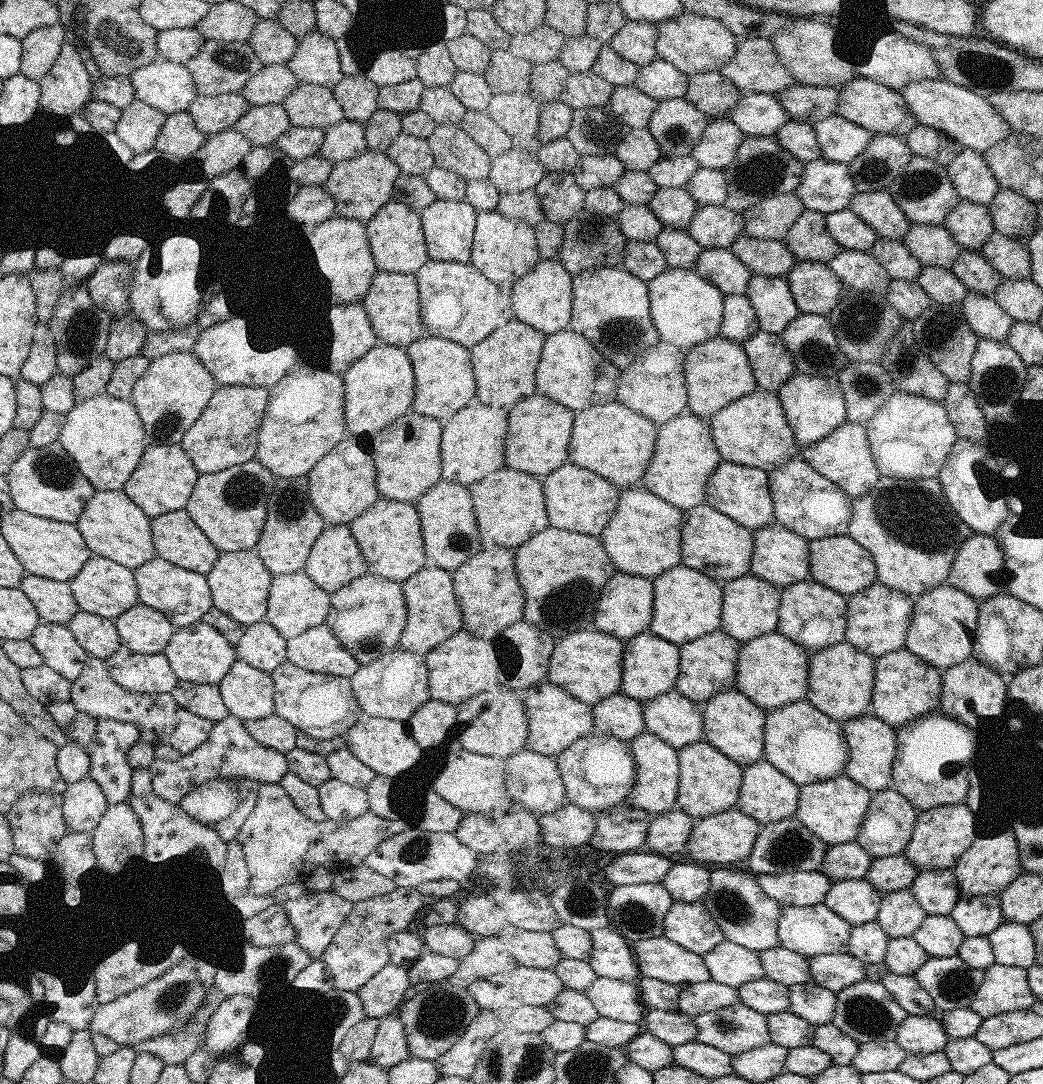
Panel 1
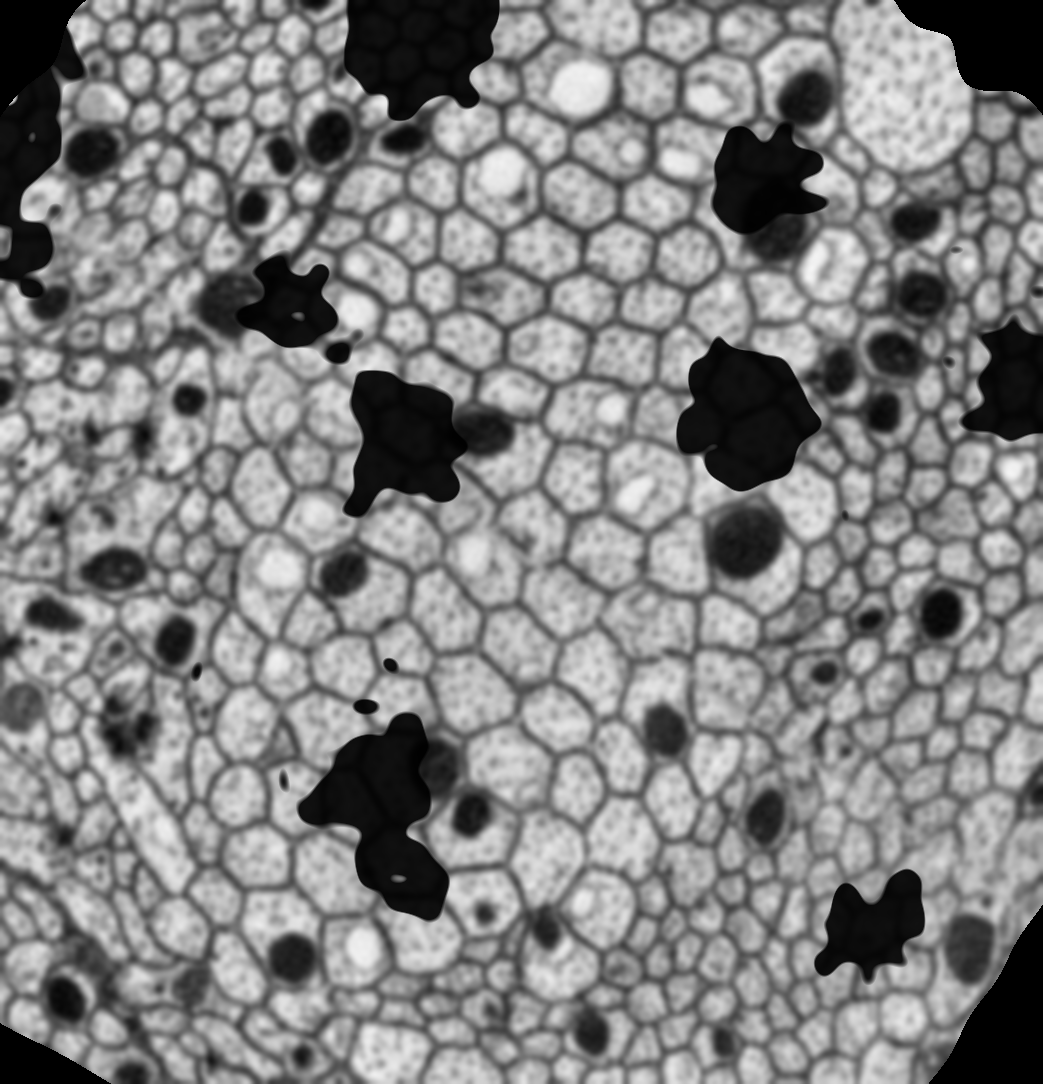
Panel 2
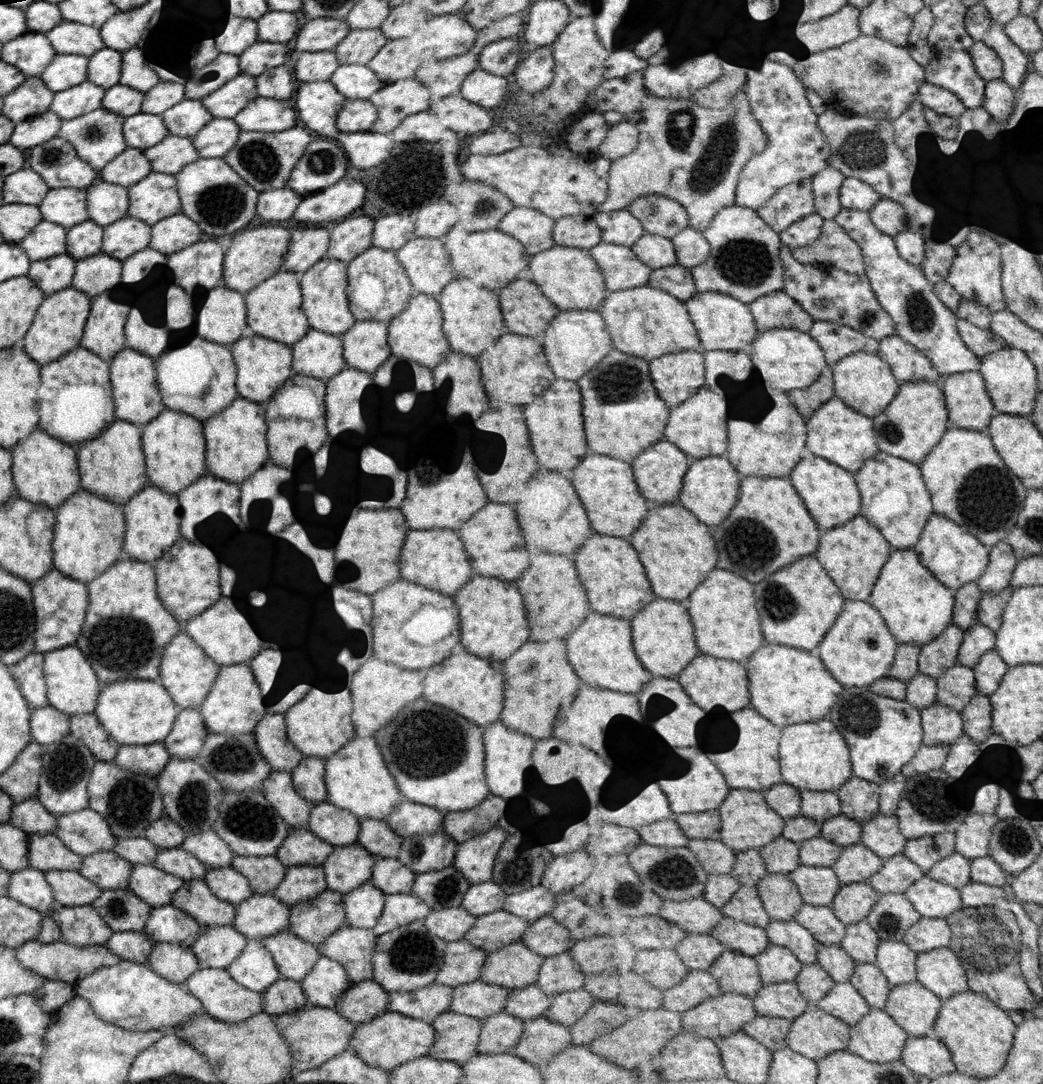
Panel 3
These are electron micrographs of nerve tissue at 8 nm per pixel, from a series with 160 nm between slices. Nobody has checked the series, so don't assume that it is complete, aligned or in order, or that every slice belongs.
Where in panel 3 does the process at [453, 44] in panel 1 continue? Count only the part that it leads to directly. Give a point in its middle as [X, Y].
[664, 967]

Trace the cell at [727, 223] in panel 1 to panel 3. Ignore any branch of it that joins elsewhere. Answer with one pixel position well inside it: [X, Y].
[347, 865]

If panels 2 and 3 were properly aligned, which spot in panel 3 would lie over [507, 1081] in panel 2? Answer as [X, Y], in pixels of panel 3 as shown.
[1021, 742]

